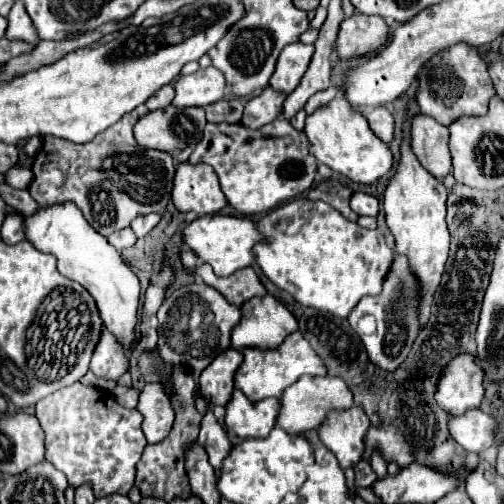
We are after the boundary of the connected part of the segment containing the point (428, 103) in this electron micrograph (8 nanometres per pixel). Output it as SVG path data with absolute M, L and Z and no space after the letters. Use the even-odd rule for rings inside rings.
M457 42L437 52L431 60L427 60L421 66L417 80L419 80L419 88L415 94L415 102L419 110L435 118L443 126L449 126L459 116L471 116L471 114L477 116L487 112L489 98L495 94L485 60L479 56L479 52L473 46L465 42Z

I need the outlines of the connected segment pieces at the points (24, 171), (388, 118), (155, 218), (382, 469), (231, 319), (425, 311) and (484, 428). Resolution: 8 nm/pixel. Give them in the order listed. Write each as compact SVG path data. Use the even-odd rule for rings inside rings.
M15 166L5 174L5 182L11 188L29 188L31 180L33 180L33 172L29 168L21 168L21 166Z
M379 106L379 108L373 108L371 112L367 112L367 122L369 122L369 128L383 140L383 142L391 142L393 140L393 116L391 112L385 108L385 106Z
M151 212L151 214L147 214L147 216L135 218L135 220L131 222L131 228L133 228L133 232L137 234L137 238L143 238L145 234L149 234L149 232L159 224L159 220L161 220L161 214Z
M377 450L371 455L371 466L376 472L377 479L382 479L387 474L387 464Z
M195 282L171 292L159 312L159 354L171 364L183 364L197 376L219 352L227 350L231 328L239 322L239 308L229 304L215 288Z
M407 132L405 142L401 146L401 160L389 180L389 186L385 190L383 210L385 220L395 236L395 252L401 256L407 256L409 270L419 280L419 324L421 328L427 326L431 316L431 302L433 294L439 288L439 280L445 270L445 260L449 254L449 230L445 224L445 202L447 202L447 190L431 176L415 158L411 152Z
M479 408L467 410L461 416L449 416L447 428L451 438L467 452L479 454L495 444L495 420Z

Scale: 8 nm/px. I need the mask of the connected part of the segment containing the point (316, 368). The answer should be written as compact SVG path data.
M293 332L277 348L243 348L243 364L235 372L235 388L239 388L251 402L259 402L267 396L279 398L283 390L303 374L325 376L325 368L307 340L303 340L301 332Z

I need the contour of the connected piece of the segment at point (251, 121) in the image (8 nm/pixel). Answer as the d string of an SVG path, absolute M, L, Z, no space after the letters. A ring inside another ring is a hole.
M269 88L263 90L261 96L255 96L251 100L247 100L243 116L241 116L241 124L245 128L263 128L265 124L273 122L283 106L285 96L279 96L279 92L271 92Z

